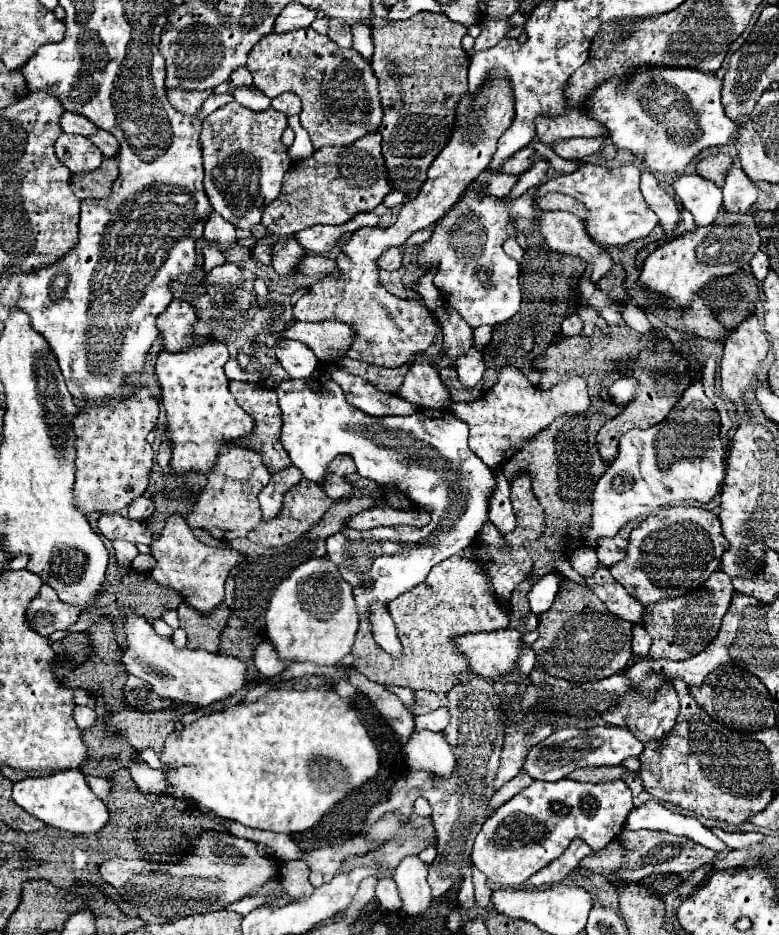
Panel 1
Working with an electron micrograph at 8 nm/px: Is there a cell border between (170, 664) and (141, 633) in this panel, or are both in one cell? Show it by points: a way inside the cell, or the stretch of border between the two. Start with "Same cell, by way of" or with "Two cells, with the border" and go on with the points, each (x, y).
Same cell, by way of (149, 655)

